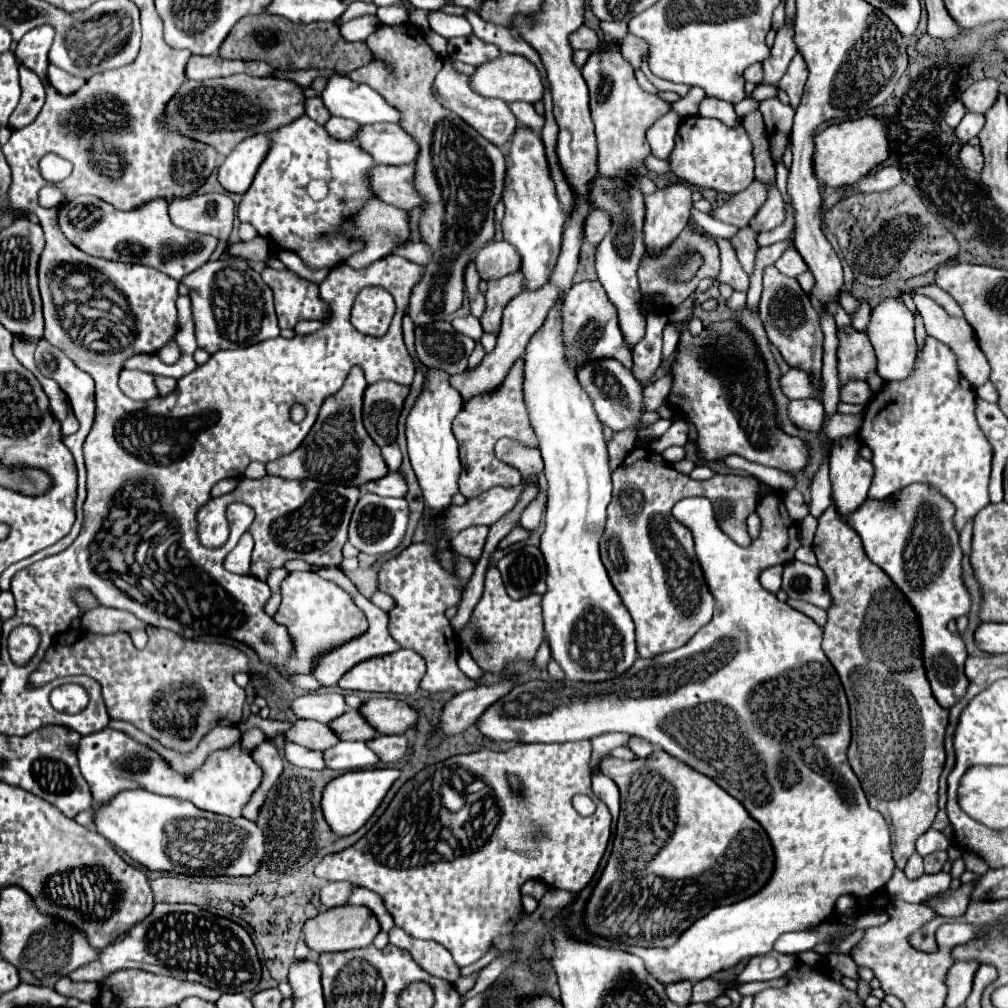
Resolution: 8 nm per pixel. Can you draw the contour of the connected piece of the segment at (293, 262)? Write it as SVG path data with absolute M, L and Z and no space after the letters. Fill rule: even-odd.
M278 248L276 257L286 267L291 268L293 272L297 272L301 278L307 278L307 280L313 280L313 282L321 282L329 274L329 270L313 270L313 268L307 268L305 262L301 262L301 258L295 252L291 252L291 250Z

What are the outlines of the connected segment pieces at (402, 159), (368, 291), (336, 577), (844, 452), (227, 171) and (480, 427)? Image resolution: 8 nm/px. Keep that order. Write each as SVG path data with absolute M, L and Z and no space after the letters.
M367 124L357 132L355 142L371 154L377 164L413 164L417 158L415 140L399 124Z
M365 288L351 310L351 324L369 336L383 336L395 314L393 296L383 288Z
M323 567L318 570L318 574L323 576L326 580L337 582L337 586L345 588L345 590L353 596L355 604L365 612L365 618L367 618L367 622L369 622L369 628L367 628L361 636L353 638L353 642L347 642L345 646L337 646L337 650L329 650L329 654L325 654L325 658L317 658L317 666L313 666L313 674L311 674L311 676L313 676L315 680L319 680L321 686L335 686L335 684L339 682L339 678L341 678L349 668L353 668L355 664L359 664L359 662L363 662L363 660L367 660L367 658L373 658L373 656L383 656L383 654L395 652L395 650L399 650L401 646L389 636L389 630L387 630L387 612L383 612L383 610L379 610L377 606L373 606L373 604L355 588L355 584L343 574L343 570L333 567Z
M853 434L833 442L831 450L831 498L843 518L863 506L873 478L873 464L857 454L859 446L857 436Z
M255 134L235 146L235 150L219 166L217 178L227 192L243 194L251 186L251 180L269 150L267 134Z
M517 360L515 366L509 370L509 376L501 384L501 388L497 388L493 394L487 394L485 398L473 398L467 406L463 406L463 410L453 420L453 434L457 438L462 462L459 492L467 500L483 494L493 486L505 486L505 488L519 486L521 474L513 466L497 460L493 454L493 446L499 438L509 436L513 440L519 440L525 446L537 448L537 438L529 424L521 384L523 384L523 360Z

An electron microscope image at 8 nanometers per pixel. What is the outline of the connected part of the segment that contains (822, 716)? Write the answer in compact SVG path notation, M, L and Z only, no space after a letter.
M777 492L759 500L757 514L761 518L761 534L751 546L741 548L721 530L713 504L707 498L685 498L673 508L673 516L693 534L705 584L715 598L713 620L697 632L697 638L683 648L653 658L637 658L625 674L601 684L551 680L551 684L527 682L513 686L505 698L499 698L477 720L477 730L485 738L505 742L569 742L595 738L605 732L641 736L693 770L713 778L767 830L775 850L775 872L769 886L741 902L711 910L685 930L671 948L627 946L627 952L641 956L649 974L663 986L683 980L699 982L735 966L737 960L767 954L781 934L807 930L833 916L835 900L841 894L869 896L885 886L895 868L889 826L879 812L869 808L865 792L847 762L851 742L849 704L841 680L821 648L823 630L809 616L779 602L775 594L759 584L761 570L771 564L785 564L801 546L798 525L789 518L783 496Z

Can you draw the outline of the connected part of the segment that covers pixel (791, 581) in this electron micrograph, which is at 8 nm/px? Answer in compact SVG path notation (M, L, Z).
M791 560L785 564L783 570L783 586L781 586L789 598L803 600L809 604L815 604L823 610L831 606L829 592L825 588L825 576L819 566L809 566L797 560Z

